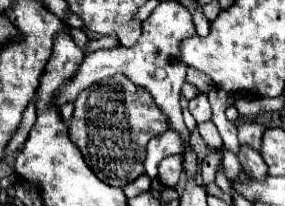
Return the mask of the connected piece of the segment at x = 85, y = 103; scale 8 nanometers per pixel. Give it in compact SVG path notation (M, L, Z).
M116 74L108 78L106 82L96 82L94 86L82 90L74 102L74 116L70 120L70 140L80 148L88 168L106 184L124 188L126 184L134 182L138 176L144 174L144 158L146 158L146 144L156 134L162 134L168 130L168 116L156 106L154 98L142 90L140 86L134 86L124 74Z

